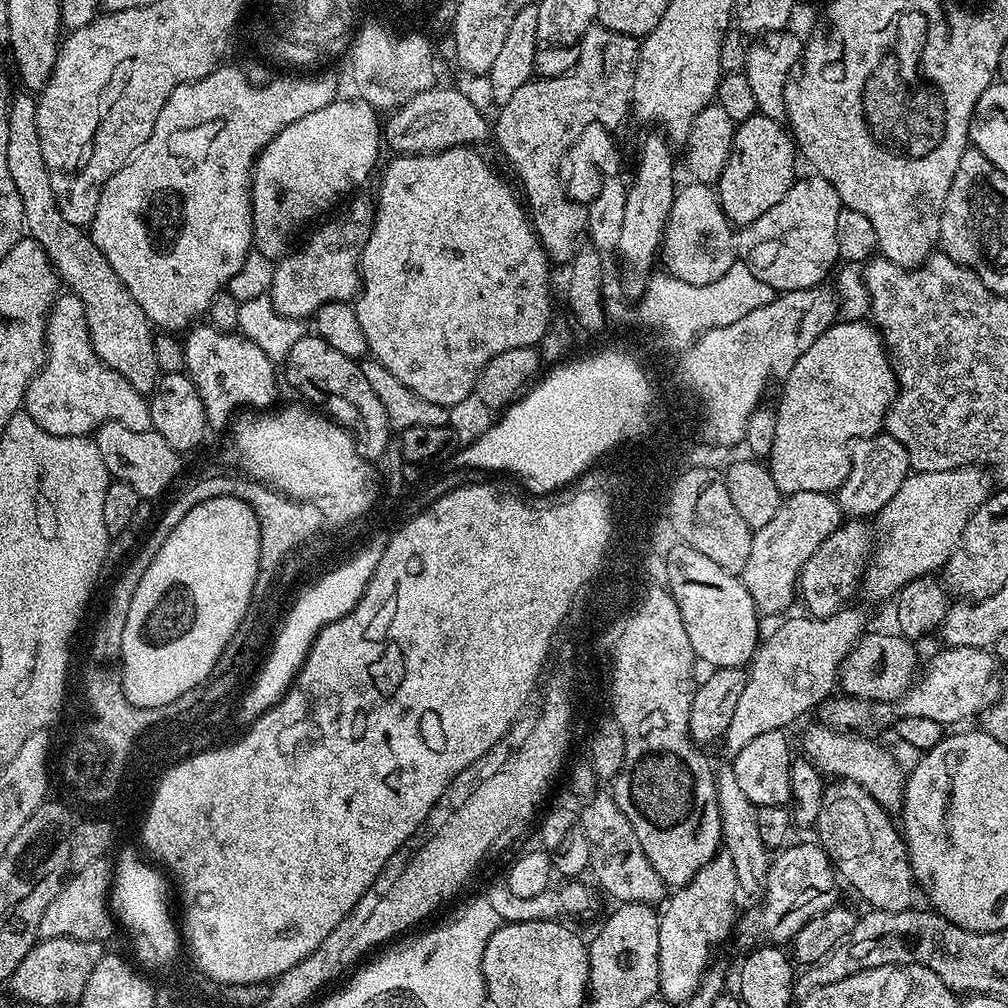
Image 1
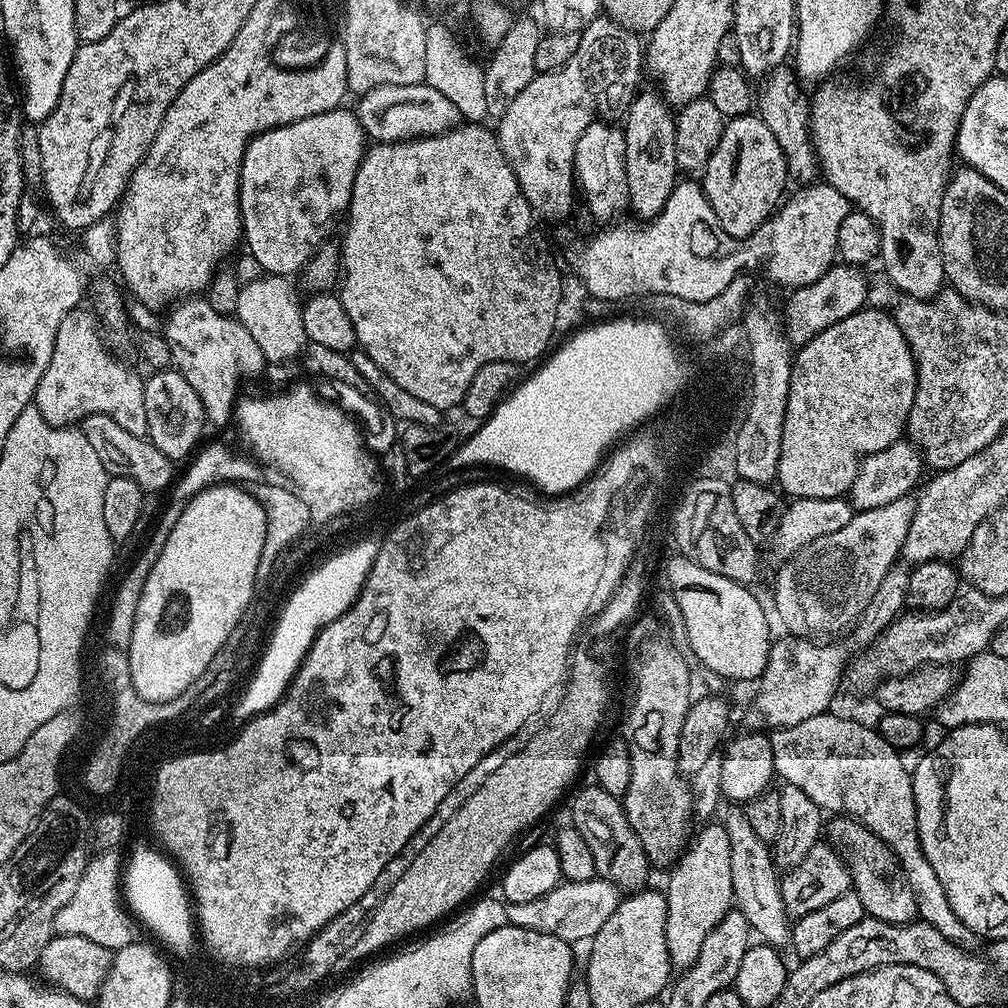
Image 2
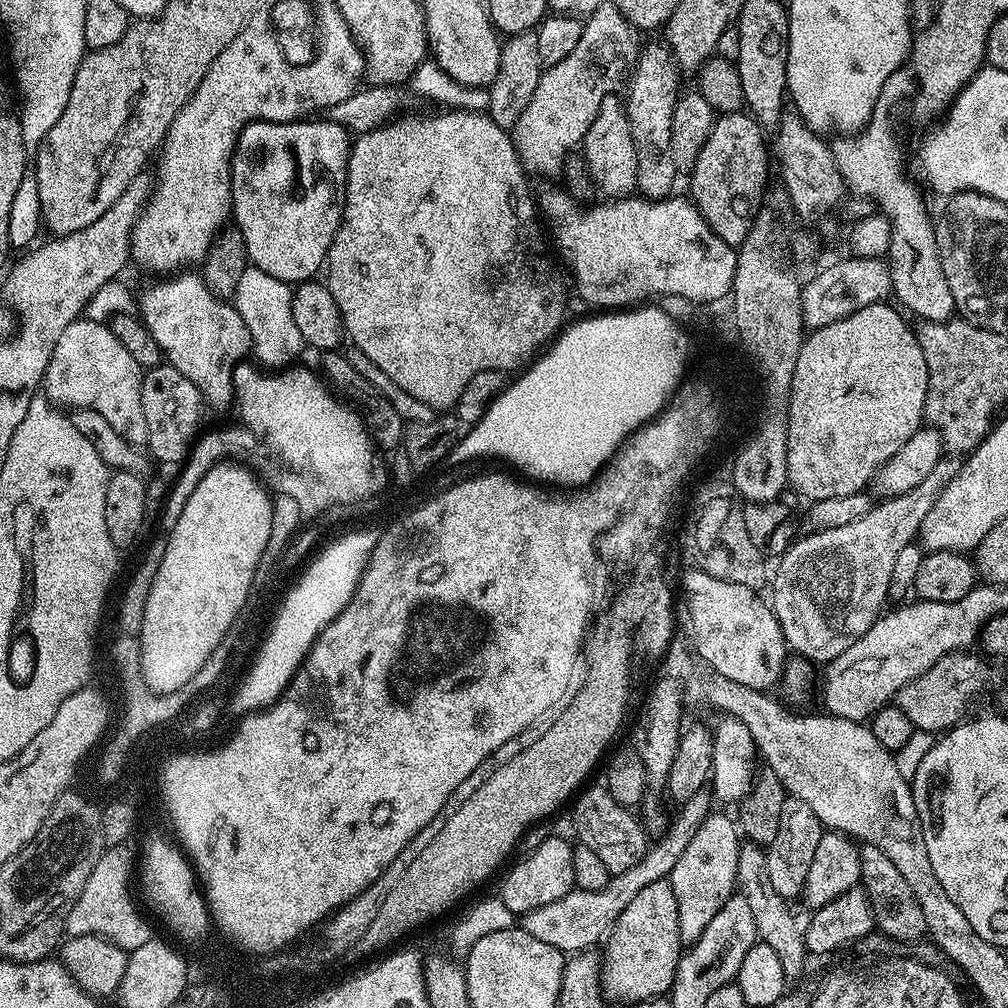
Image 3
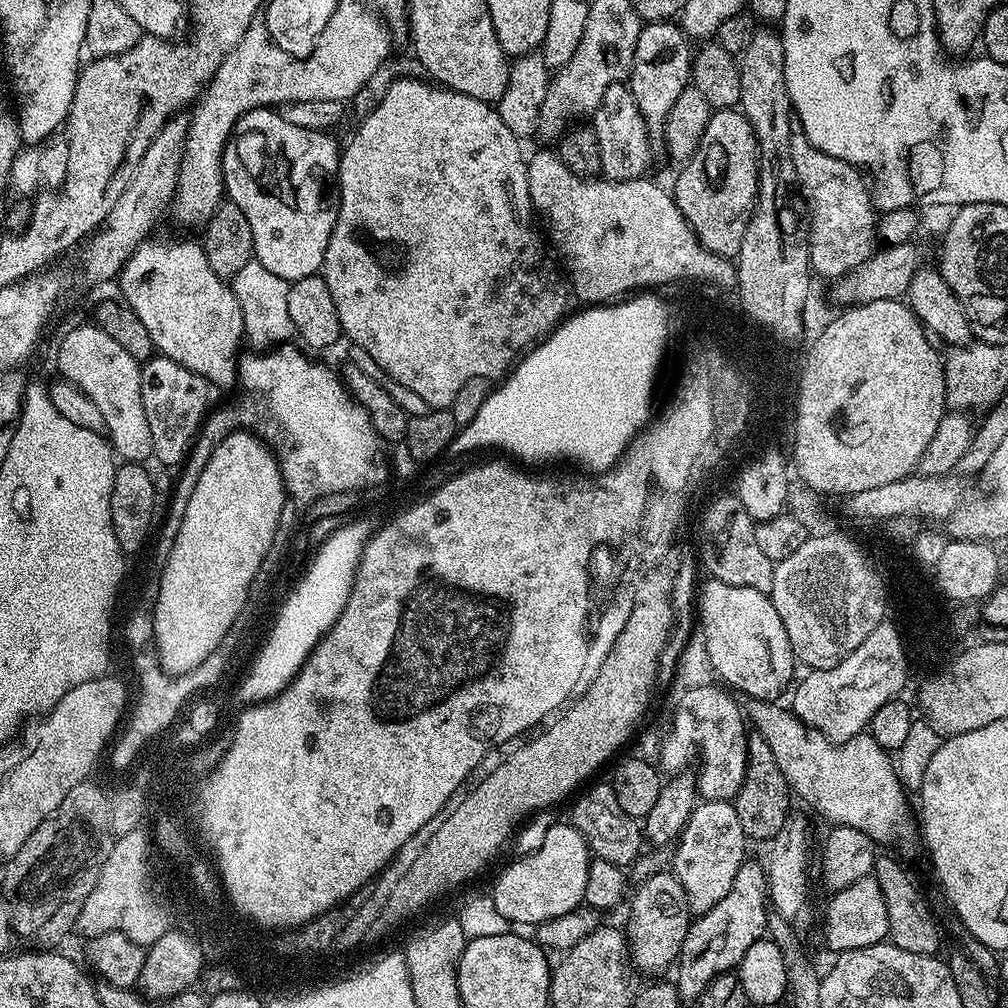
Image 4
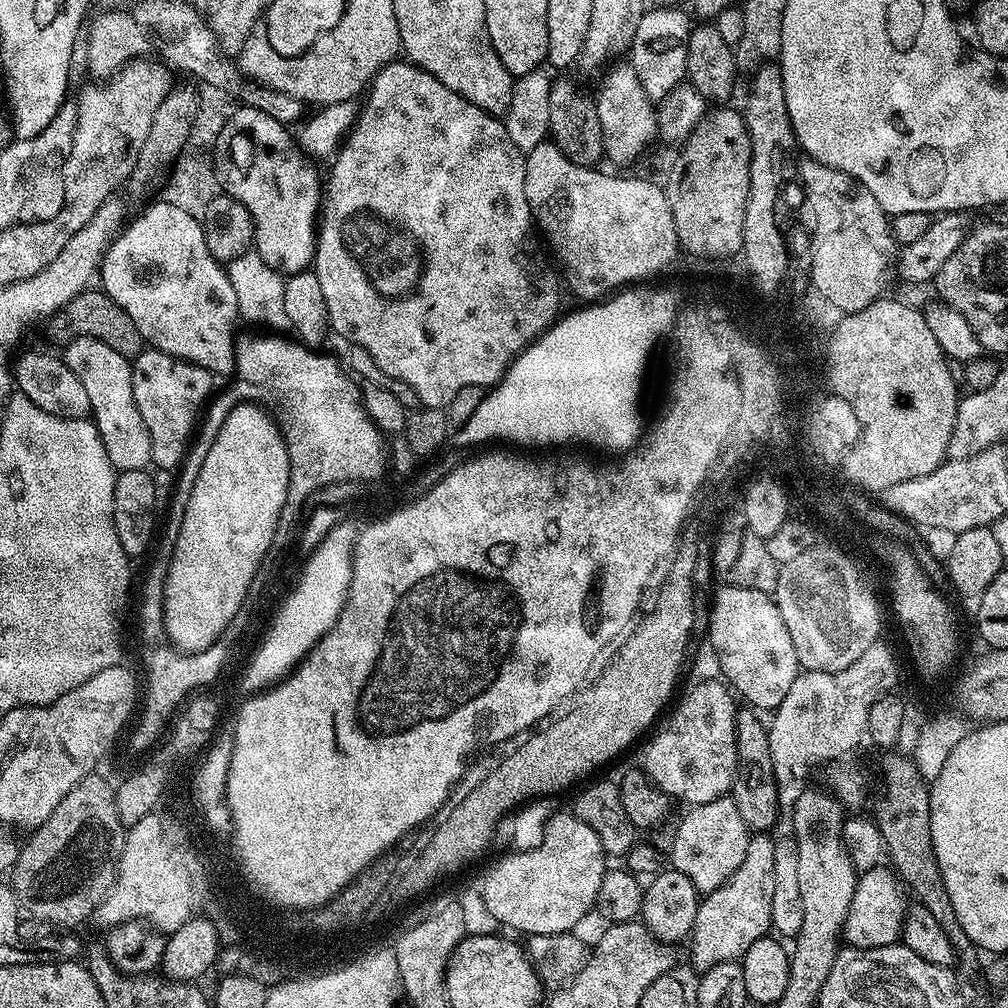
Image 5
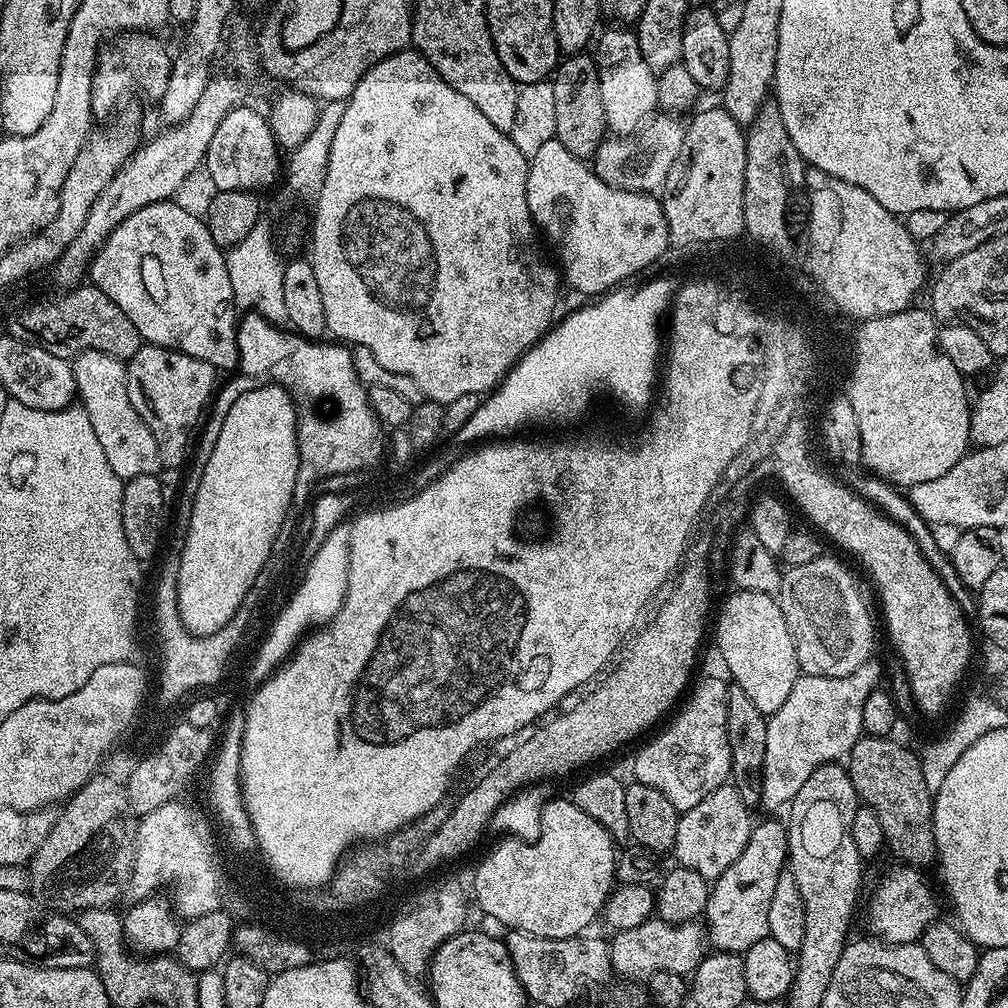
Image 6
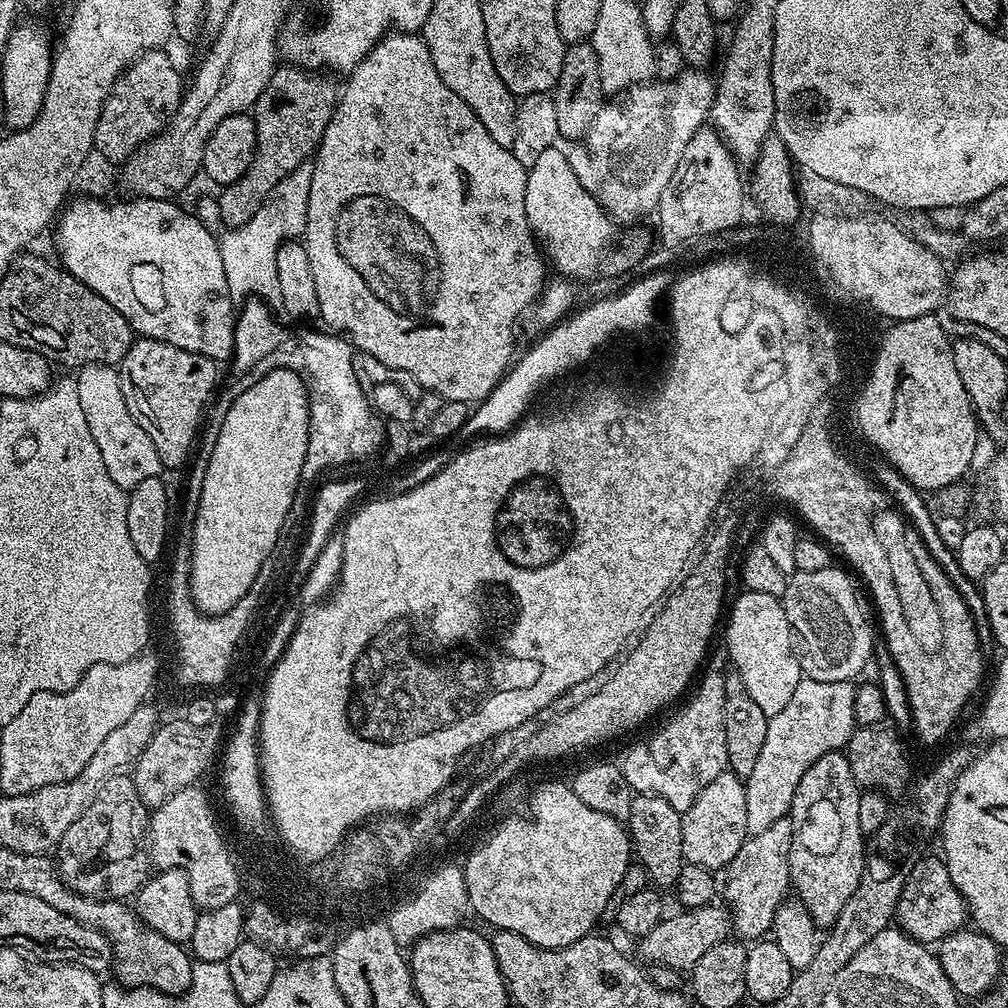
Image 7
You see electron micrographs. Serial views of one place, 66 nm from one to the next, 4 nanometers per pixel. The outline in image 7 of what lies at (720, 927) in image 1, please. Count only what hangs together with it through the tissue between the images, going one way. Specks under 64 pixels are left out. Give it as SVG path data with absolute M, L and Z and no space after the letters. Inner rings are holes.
M726 770L694 798L692 805L682 816L682 850L687 863L703 868L727 869L732 860L742 850L744 841L750 833L746 826L746 790L745 781Z

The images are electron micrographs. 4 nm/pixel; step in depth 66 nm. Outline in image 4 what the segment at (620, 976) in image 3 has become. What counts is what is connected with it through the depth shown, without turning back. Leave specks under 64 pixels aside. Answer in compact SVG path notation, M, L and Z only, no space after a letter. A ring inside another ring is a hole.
M671 870L656 873L639 886L641 888L632 900L632 913L628 916L626 927L630 963L637 973L664 974L668 967L669 971L677 963L682 942L688 933L688 896L682 890L682 882L678 882L676 873Z

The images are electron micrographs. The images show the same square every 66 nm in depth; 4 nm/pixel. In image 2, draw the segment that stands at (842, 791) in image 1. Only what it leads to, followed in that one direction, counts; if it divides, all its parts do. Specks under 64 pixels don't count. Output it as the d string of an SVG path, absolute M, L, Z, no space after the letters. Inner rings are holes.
M840 814L829 819L826 824L826 840L837 852L840 859L848 867L852 879L851 891L862 898L862 906L867 915L878 918L882 922L895 924L911 924L917 919L914 890L910 890L910 882L900 865L900 859L893 854L890 846L868 828L855 820Z

